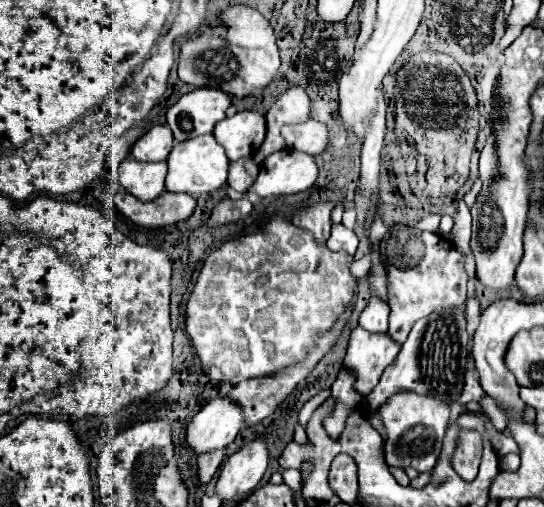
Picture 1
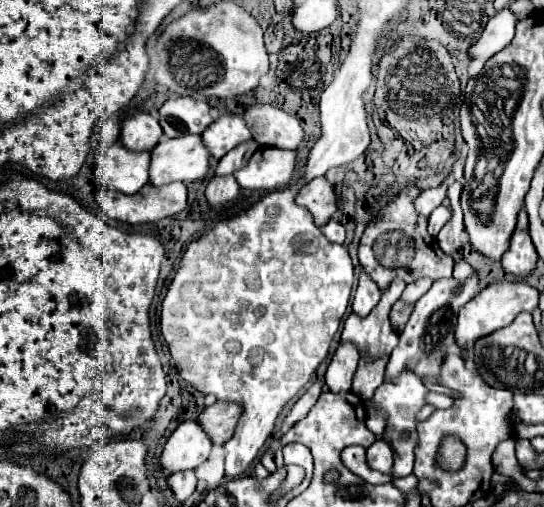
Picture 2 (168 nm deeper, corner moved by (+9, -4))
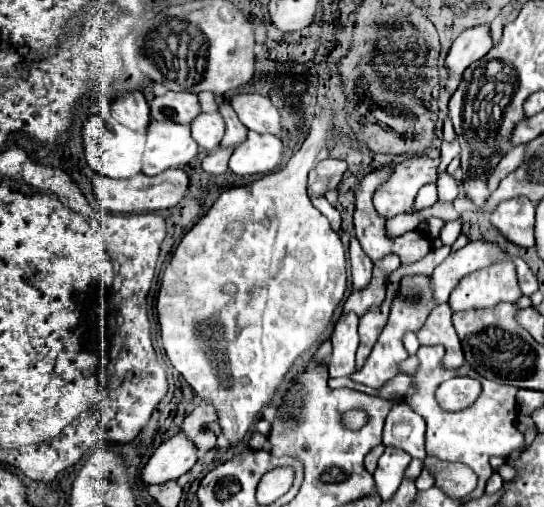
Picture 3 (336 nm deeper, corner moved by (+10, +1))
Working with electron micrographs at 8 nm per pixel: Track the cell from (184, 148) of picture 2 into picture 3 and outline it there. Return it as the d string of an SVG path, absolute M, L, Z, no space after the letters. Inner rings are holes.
M152 121L146 131L142 171L144 175L160 175L166 169L188 165L194 157L198 157L198 153L198 143L194 143L188 125Z

